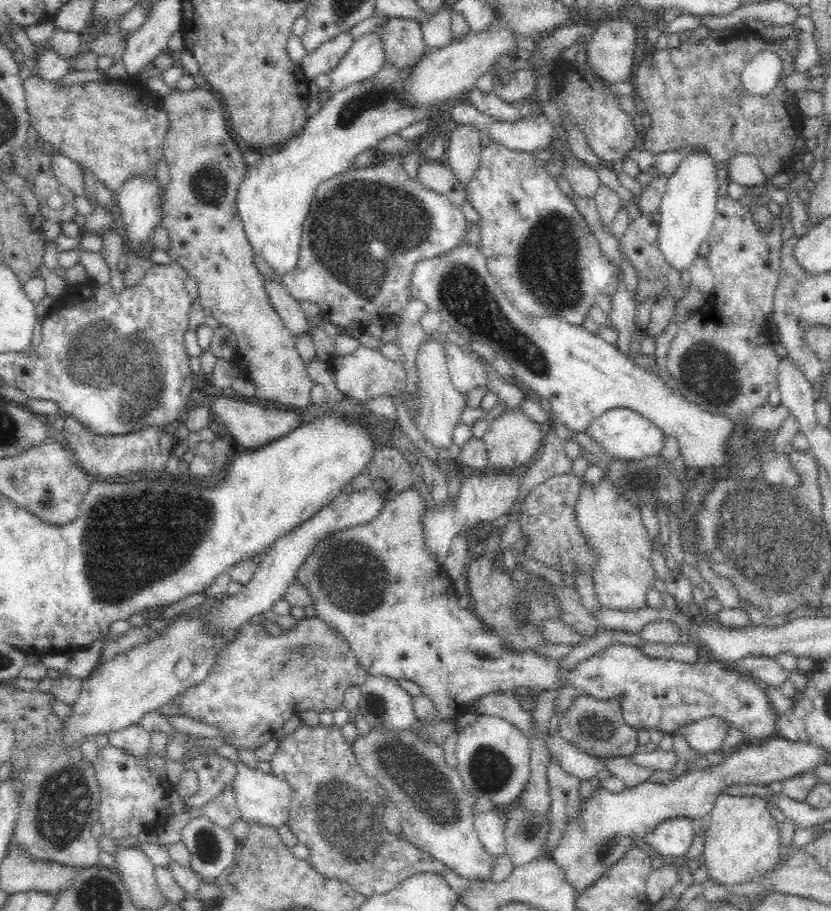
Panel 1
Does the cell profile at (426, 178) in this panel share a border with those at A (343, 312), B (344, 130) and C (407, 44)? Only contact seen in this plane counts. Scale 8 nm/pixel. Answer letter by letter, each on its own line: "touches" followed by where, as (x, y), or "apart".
A: touches (437, 193)
B: apart
C: apart

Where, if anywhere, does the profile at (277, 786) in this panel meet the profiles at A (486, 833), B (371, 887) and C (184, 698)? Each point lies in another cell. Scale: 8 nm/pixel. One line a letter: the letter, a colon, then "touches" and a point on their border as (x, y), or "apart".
A: apart
B: touches (290, 792)
C: touches (231, 746)

